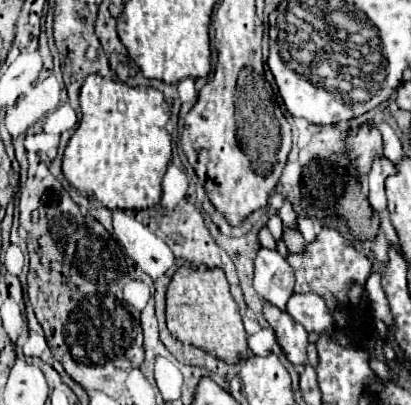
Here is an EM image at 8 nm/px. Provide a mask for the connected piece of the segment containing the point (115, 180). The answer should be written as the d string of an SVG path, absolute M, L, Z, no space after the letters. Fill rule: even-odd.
M90 74L80 90L82 120L76 132L70 136L62 158L62 172L66 180L80 192L86 192L90 200L100 202L112 212L146 210L158 206L162 198L160 184L172 160L172 138L170 132L166 130L170 116L166 108L168 106L162 98L162 92L156 88L140 88L140 86L132 88L128 84L106 80L98 74Z

